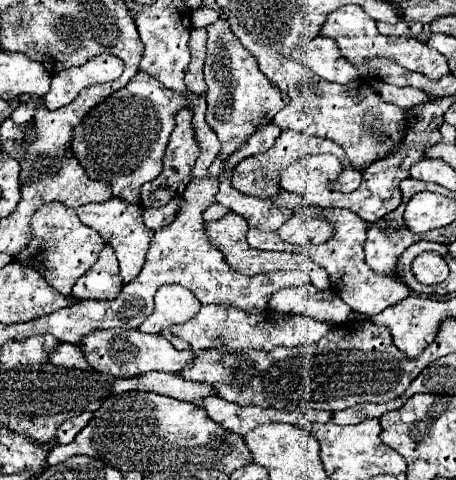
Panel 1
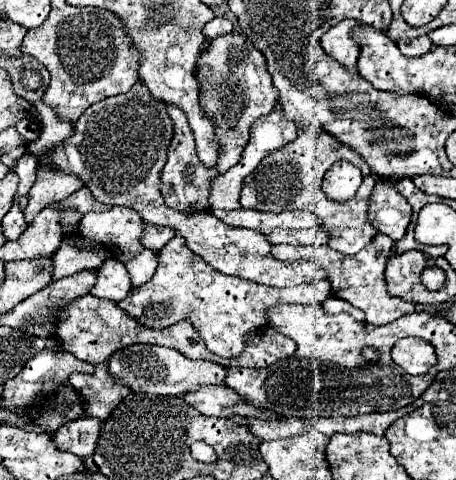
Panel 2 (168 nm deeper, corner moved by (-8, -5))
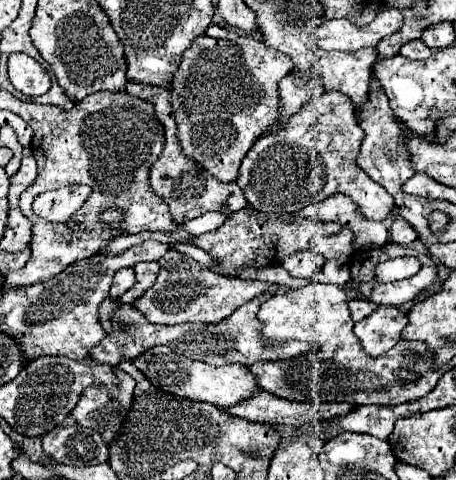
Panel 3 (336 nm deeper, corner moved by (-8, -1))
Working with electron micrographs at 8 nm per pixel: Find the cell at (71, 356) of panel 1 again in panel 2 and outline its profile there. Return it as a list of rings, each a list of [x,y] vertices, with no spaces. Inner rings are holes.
[[[108,363],[96,365],[94,375],[70,375],[70,385],[82,393],[84,415],[106,421],[114,407],[130,393],[130,387],[122,385],[108,373]]]

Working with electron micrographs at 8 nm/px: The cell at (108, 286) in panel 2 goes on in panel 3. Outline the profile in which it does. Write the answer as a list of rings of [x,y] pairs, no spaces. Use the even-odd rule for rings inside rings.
[[[118,269],[114,273],[114,281],[112,281],[112,287],[110,287],[110,297],[120,299],[132,285],[134,285],[134,271],[132,269]]]

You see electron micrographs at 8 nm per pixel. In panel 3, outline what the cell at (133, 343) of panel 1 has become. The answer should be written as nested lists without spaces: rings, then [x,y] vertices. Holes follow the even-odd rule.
[[[164,345],[152,347],[152,351],[150,349],[144,351],[142,355],[134,357],[132,363],[136,369],[140,369],[144,373],[144,377],[148,381],[152,381],[152,385],[160,387],[162,391],[168,391],[172,395],[186,397],[192,401],[206,401],[216,407],[230,407],[234,403],[250,397],[254,391],[258,391],[256,379],[244,365],[214,367],[208,363],[200,363],[200,361],[186,359],[182,355],[176,355],[170,351],[170,347],[164,347]]]

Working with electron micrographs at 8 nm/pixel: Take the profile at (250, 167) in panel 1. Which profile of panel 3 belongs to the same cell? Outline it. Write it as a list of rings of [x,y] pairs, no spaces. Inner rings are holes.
[[[322,93],[320,97],[312,97],[310,105],[314,109],[312,111],[314,125],[312,123],[288,123],[276,135],[262,135],[254,143],[254,147],[246,153],[236,183],[242,187],[244,197],[248,199],[250,207],[262,213],[294,213],[310,203],[328,199],[336,193],[344,193],[352,197],[352,201],[358,205],[358,211],[366,219],[384,221],[394,209],[394,199],[392,195],[388,195],[388,191],[384,191],[384,187],[368,179],[368,175],[364,175],[364,171],[360,171],[356,163],[356,157],[360,155],[360,143],[364,139],[364,131],[358,123],[358,115],[350,99],[342,93]]]

